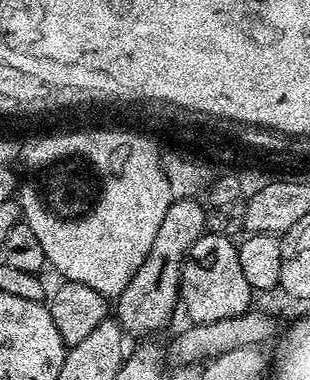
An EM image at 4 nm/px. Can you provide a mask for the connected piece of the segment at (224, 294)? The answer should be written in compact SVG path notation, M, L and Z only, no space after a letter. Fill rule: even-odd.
M206 232L192 246L182 264L180 304L192 318L236 316L251 307L252 290L240 267L238 244L229 236Z

